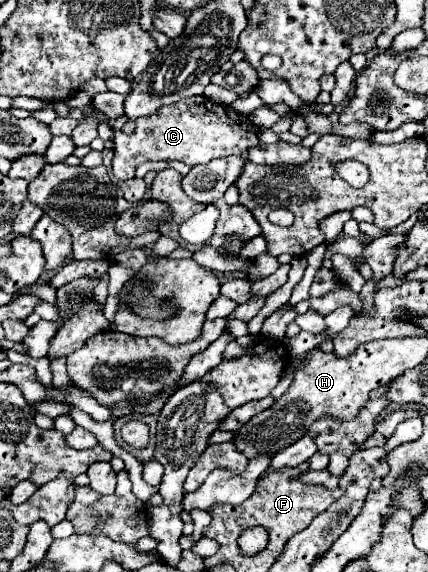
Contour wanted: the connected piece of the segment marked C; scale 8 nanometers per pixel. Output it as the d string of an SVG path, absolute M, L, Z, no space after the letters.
M190 96L170 106L160 106L158 112L150 116L136 118L136 130L132 136L124 134L120 128L126 124L128 116L118 118L112 124L114 130L114 176L118 180L134 178L136 168L146 160L178 160L188 166L208 164L214 158L240 156L246 160L248 148L260 144L258 128L248 120L248 116L238 114L230 106L216 104L206 96Z

